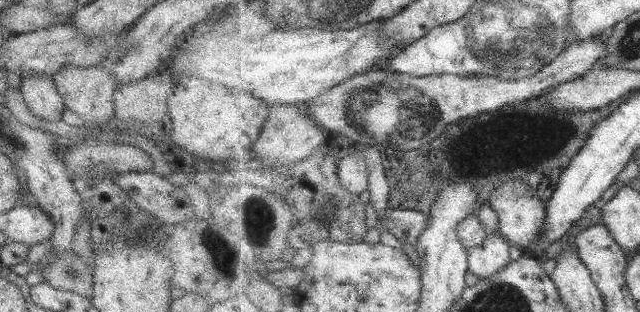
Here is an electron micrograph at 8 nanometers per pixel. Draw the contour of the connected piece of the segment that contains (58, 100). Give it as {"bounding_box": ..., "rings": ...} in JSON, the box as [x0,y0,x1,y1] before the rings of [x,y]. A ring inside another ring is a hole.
{"bounding_box":[19,75,65,121],"rings":[[[30,75],[21,79],[19,91],[25,106],[34,117],[58,121],[65,109],[61,95],[56,92],[51,75]]]}

